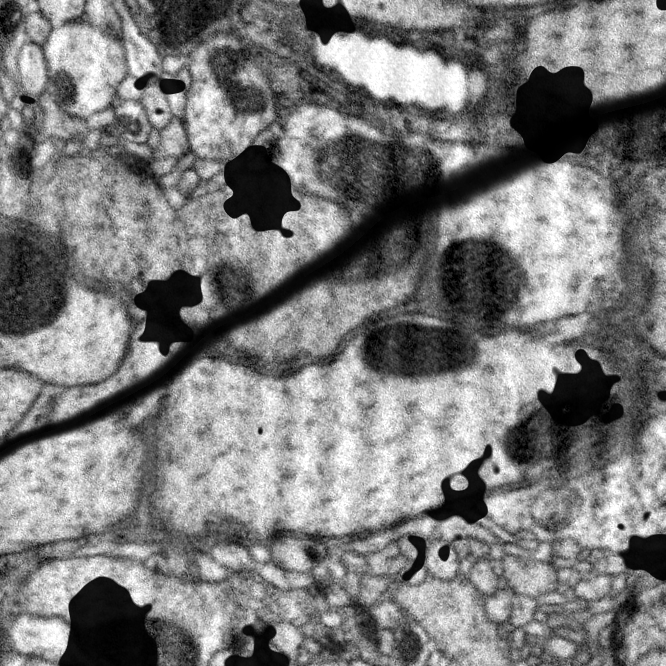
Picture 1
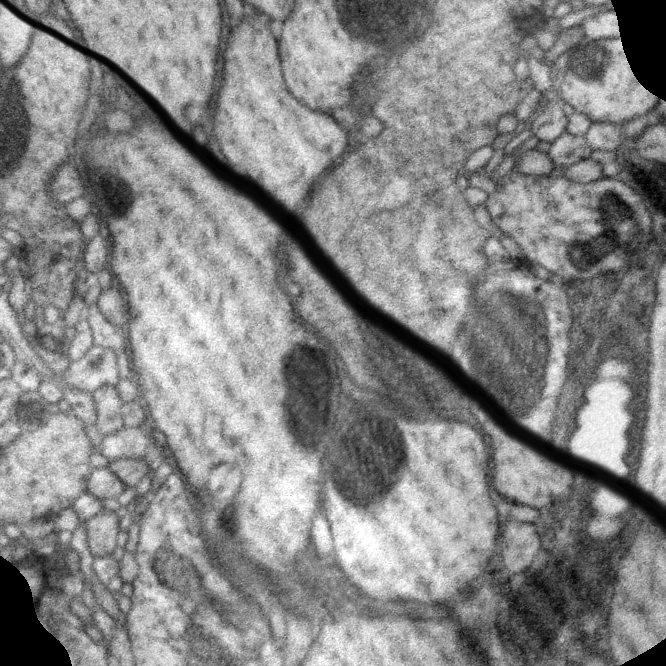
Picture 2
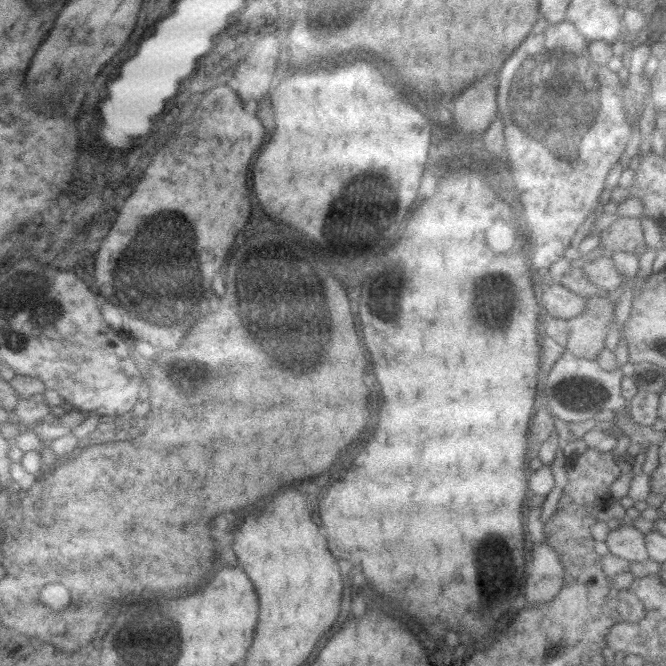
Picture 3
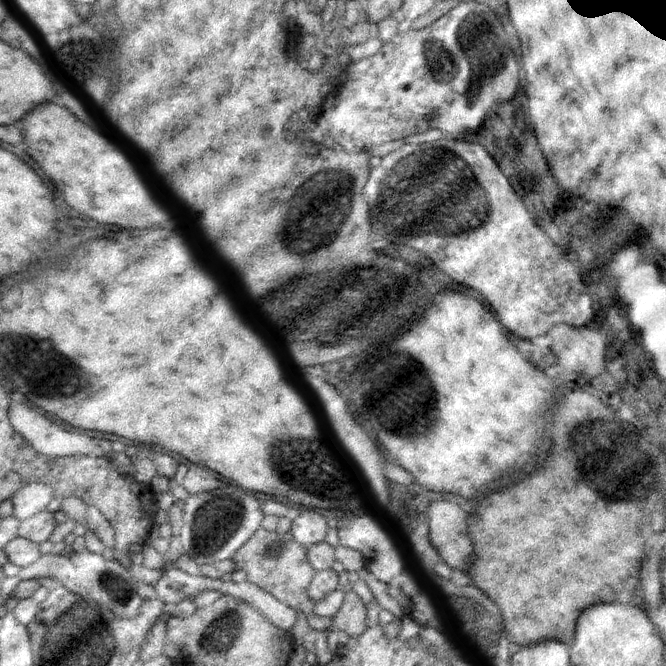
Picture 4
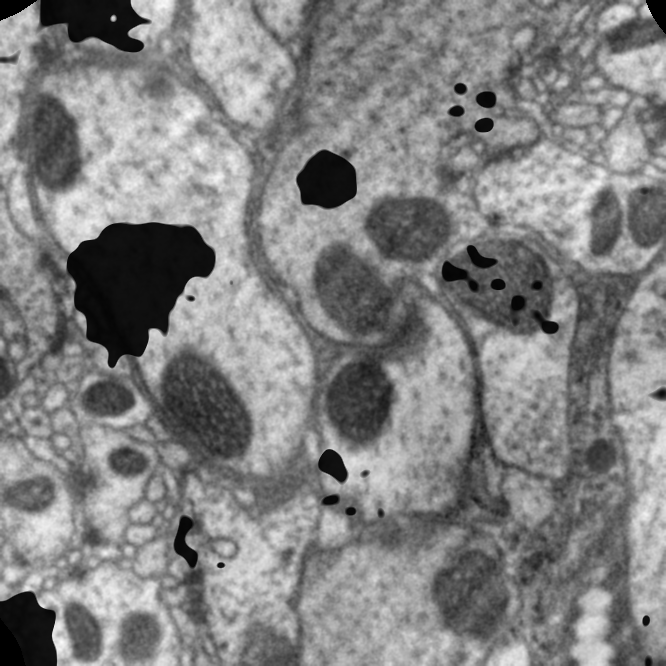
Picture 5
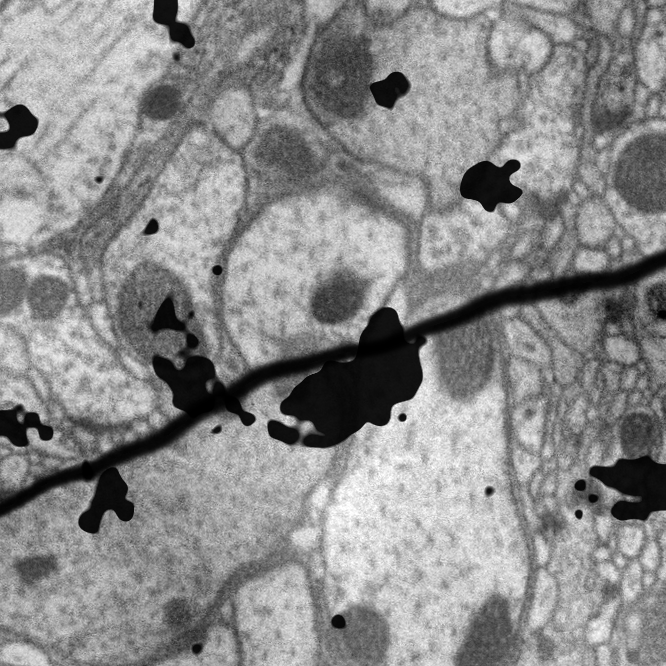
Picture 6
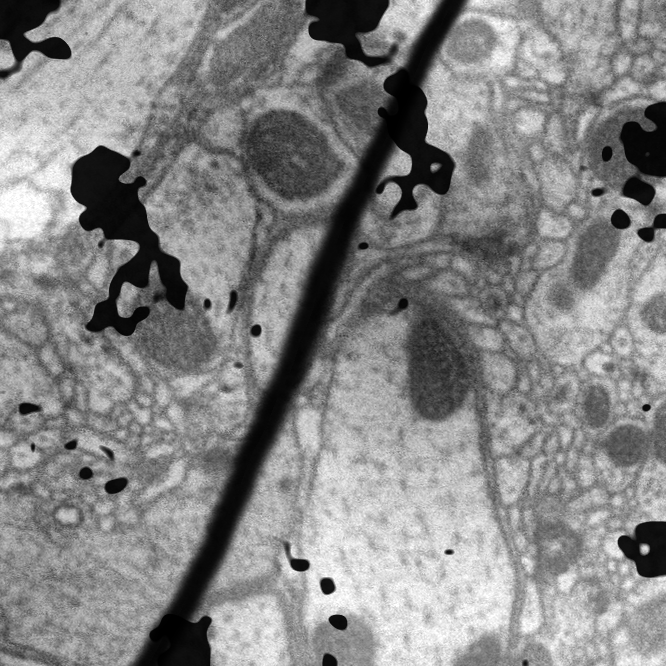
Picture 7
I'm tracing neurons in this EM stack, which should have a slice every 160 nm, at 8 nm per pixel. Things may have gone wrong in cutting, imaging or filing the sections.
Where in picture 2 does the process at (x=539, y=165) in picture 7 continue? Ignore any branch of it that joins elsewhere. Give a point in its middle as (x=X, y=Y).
(x=101, y=531)

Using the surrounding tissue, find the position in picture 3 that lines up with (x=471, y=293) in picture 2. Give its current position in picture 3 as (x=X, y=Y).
(x=175, y=322)

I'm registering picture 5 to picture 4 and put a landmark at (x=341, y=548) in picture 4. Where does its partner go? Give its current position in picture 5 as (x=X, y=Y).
(x=170, y=498)

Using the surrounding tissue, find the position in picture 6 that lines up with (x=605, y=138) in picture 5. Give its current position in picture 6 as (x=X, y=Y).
(x=8, y=392)

